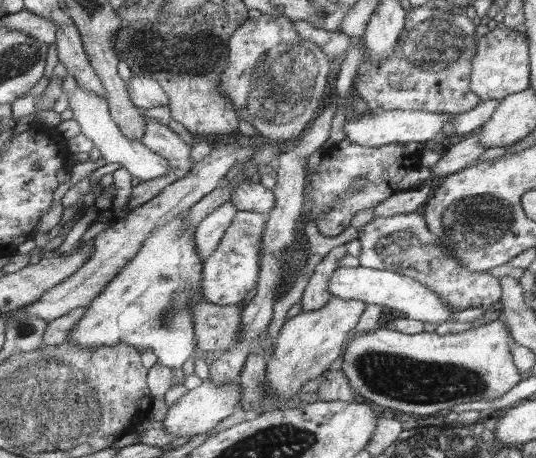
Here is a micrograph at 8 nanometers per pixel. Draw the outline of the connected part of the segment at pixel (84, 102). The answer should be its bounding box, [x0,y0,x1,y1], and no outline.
[65,86,169,182]

